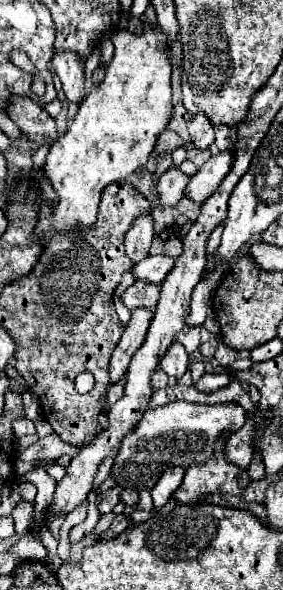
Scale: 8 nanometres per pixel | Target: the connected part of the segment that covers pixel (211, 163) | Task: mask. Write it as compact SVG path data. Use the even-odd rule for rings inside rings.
M224 151L208 159L202 169L188 181L184 189L184 197L194 203L204 203L220 185L224 175L230 171L232 165L232 151Z

